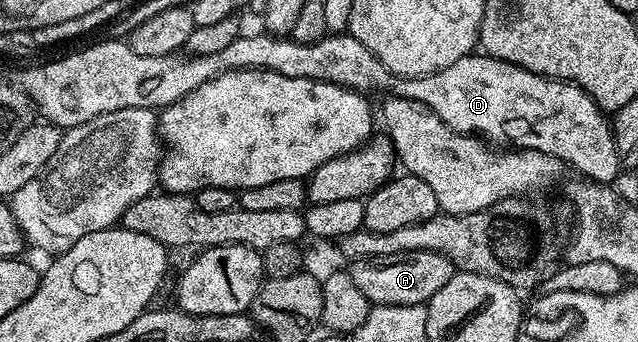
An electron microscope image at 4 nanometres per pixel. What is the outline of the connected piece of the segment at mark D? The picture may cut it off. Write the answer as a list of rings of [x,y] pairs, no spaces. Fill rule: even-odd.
[[[265,31],[259,33],[243,32],[236,39],[232,39],[232,43],[228,47],[223,47],[221,51],[215,51],[212,55],[183,55],[181,52],[169,53],[167,57],[145,57],[144,55],[136,55],[136,51],[132,51],[132,47],[122,39],[109,39],[110,41],[102,41],[99,45],[90,45],[87,49],[82,49],[79,53],[70,53],[67,57],[62,57],[59,61],[50,61],[47,65],[34,65],[31,69],[26,69],[16,78],[17,84],[24,90],[36,106],[37,112],[41,114],[45,120],[61,127],[63,130],[76,127],[80,123],[88,123],[92,119],[96,119],[100,115],[108,115],[112,111],[120,111],[128,107],[144,107],[145,109],[154,109],[155,107],[165,107],[176,103],[180,99],[184,99],[184,95],[188,95],[192,91],[196,91],[200,87],[204,87],[204,83],[208,83],[208,79],[216,79],[216,75],[227,73],[233,69],[267,69],[276,75],[288,75],[292,79],[312,79],[313,81],[327,81],[333,85],[339,85],[345,89],[352,89],[356,93],[370,95],[373,89],[383,89],[381,92],[386,95],[395,97],[403,97],[404,99],[412,99],[416,103],[424,103],[430,109],[430,112],[435,113],[440,119],[444,119],[444,123],[448,127],[452,127],[457,133],[468,133],[477,135],[479,138],[485,139],[487,142],[493,143],[498,147],[513,147],[515,149],[531,149],[532,151],[544,151],[548,155],[552,155],[556,159],[560,159],[567,166],[570,165],[574,169],[579,169],[582,172],[583,178],[599,183],[614,183],[618,177],[618,161],[620,165],[620,154],[618,152],[618,141],[614,137],[614,126],[611,118],[602,112],[602,109],[593,99],[588,96],[579,85],[572,85],[568,81],[556,81],[552,77],[541,77],[527,69],[521,69],[515,65],[509,65],[506,61],[498,61],[494,57],[485,55],[471,55],[464,59],[456,59],[456,63],[452,63],[452,67],[444,67],[435,73],[429,73],[423,77],[397,77],[395,73],[390,73],[388,67],[384,67],[384,63],[380,63],[380,59],[376,59],[376,55],[372,55],[372,51],[368,51],[368,47],[364,47],[364,43],[360,43],[360,39],[351,37],[349,32],[342,32],[337,35],[327,35],[322,37],[316,43],[296,43],[289,36],[275,35]]]

